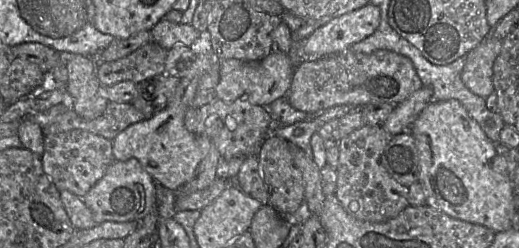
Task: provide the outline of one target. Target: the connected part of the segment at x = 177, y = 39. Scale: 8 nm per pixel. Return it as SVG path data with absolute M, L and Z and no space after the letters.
M165 17L159 20L149 31L152 40L167 50L177 44L190 47L200 34L191 24L175 23Z

